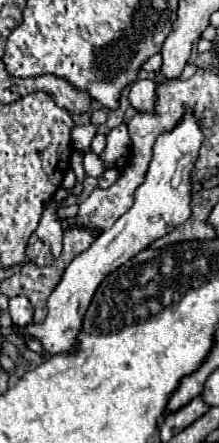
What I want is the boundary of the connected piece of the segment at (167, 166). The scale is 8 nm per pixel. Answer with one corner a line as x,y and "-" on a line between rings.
185,109
185,115
181,117
179,125
175,125
175,129
161,133
155,139
153,159
149,163
143,183
135,189
133,207
127,213
123,213
111,229
103,231
87,251
83,251
71,261
71,265
65,269
59,285
55,287
55,291
47,301
49,307
47,319
41,325
27,325
21,329
21,333
33,335
43,343
45,355
59,355
71,351
71,347
77,341
83,315
103,277
107,277
111,271
127,263
131,257
135,257
135,253
149,247
155,239
161,239
171,229
187,221
187,217
191,215
191,197
193,197
191,171
195,167
201,143
203,131
191,109

